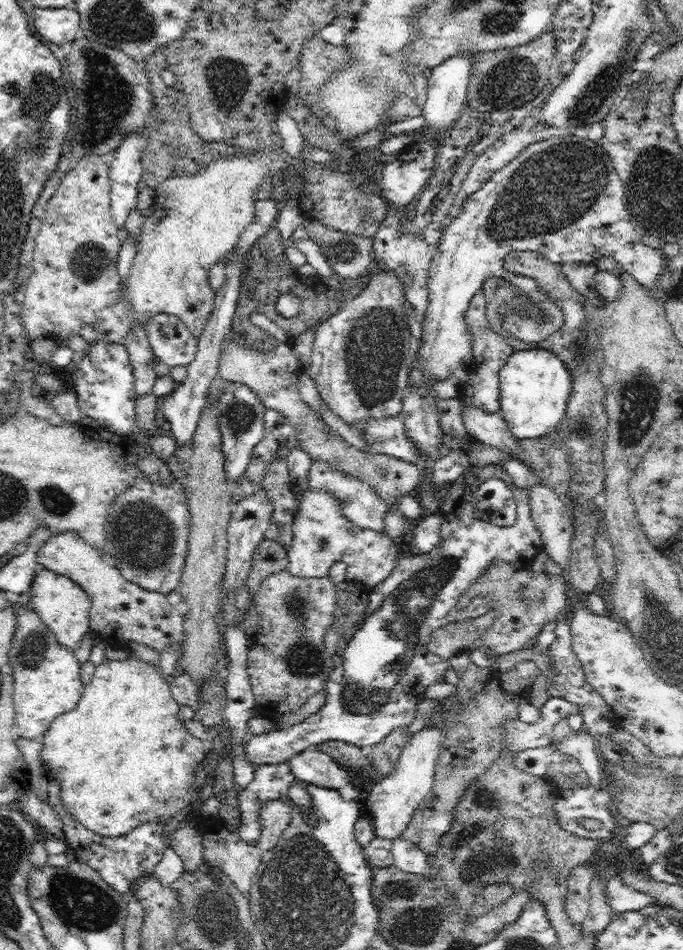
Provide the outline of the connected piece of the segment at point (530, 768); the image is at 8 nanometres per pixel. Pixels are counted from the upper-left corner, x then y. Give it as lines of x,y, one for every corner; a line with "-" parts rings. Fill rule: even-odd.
554,745
541,746
540,748
527,748
517,753
514,764
517,770
528,772
536,777
546,777
552,762
578,761
573,756
568,756

